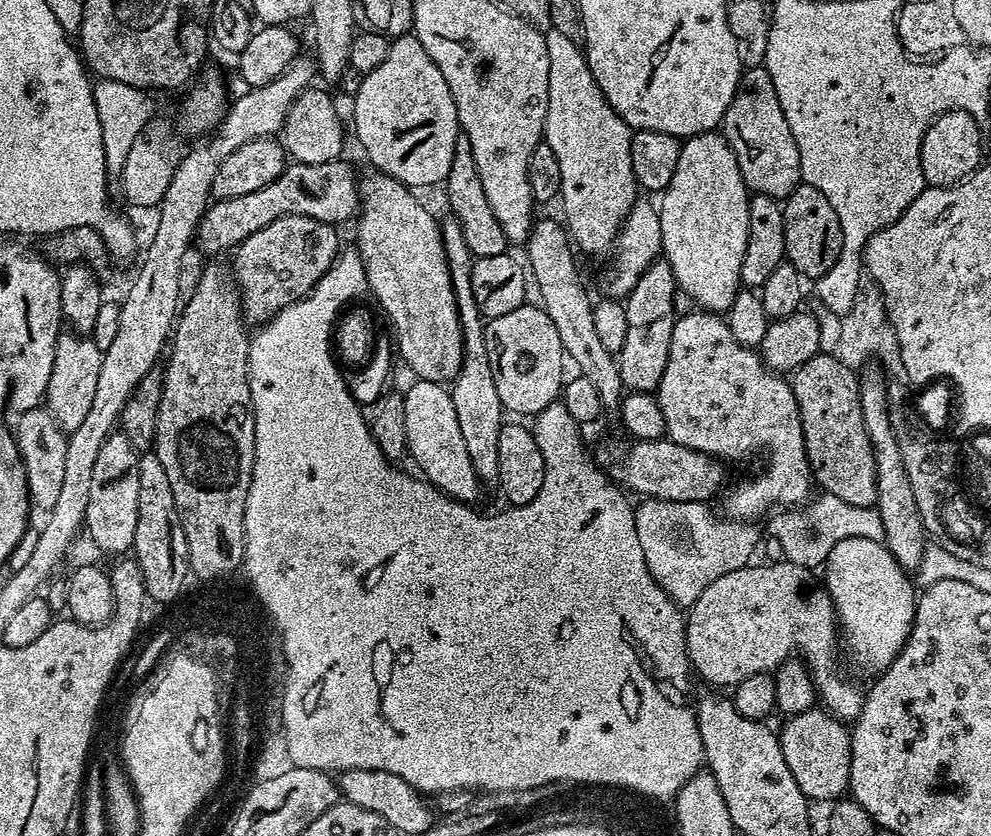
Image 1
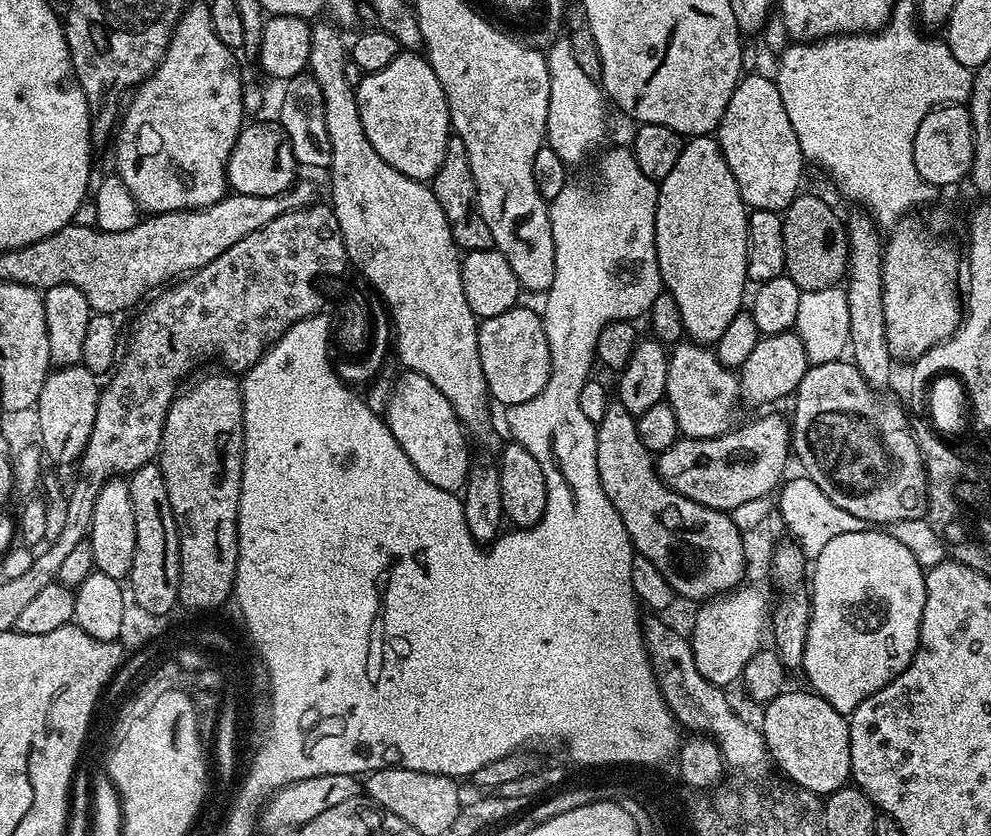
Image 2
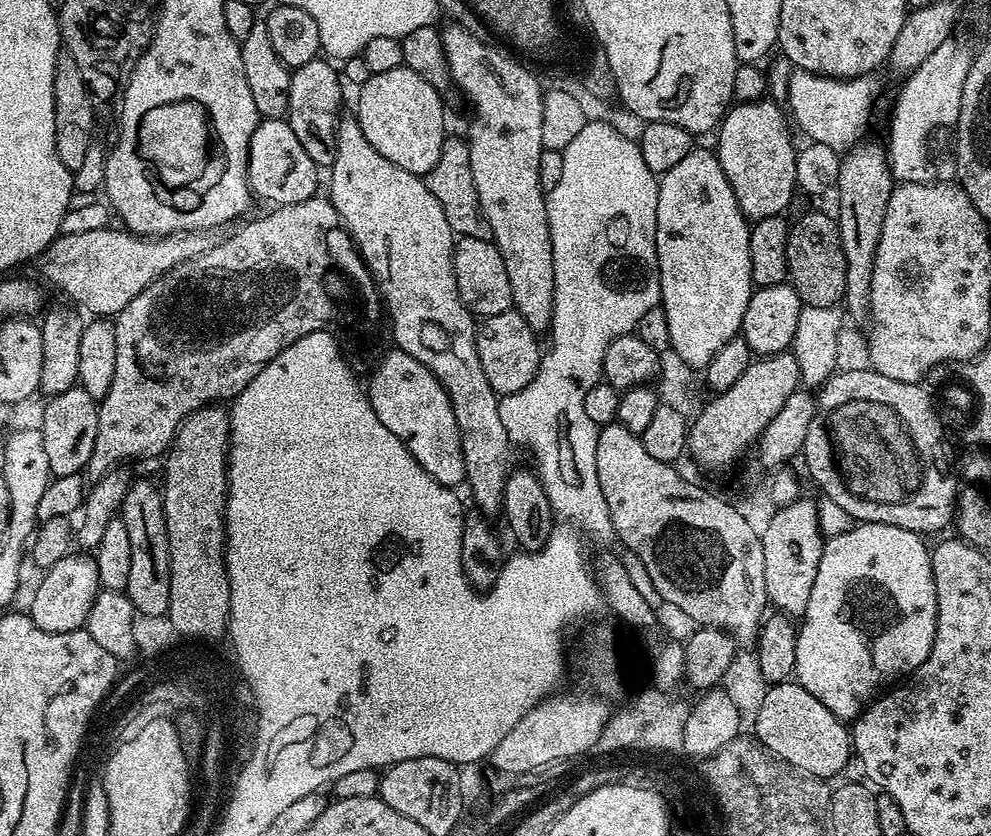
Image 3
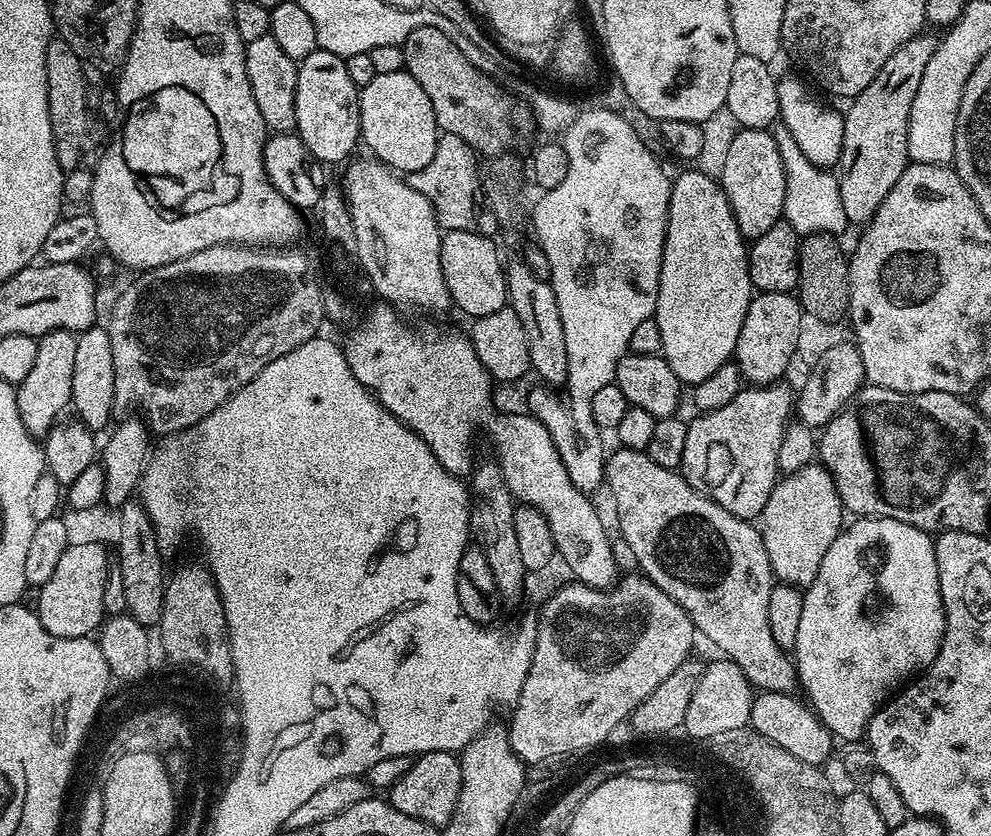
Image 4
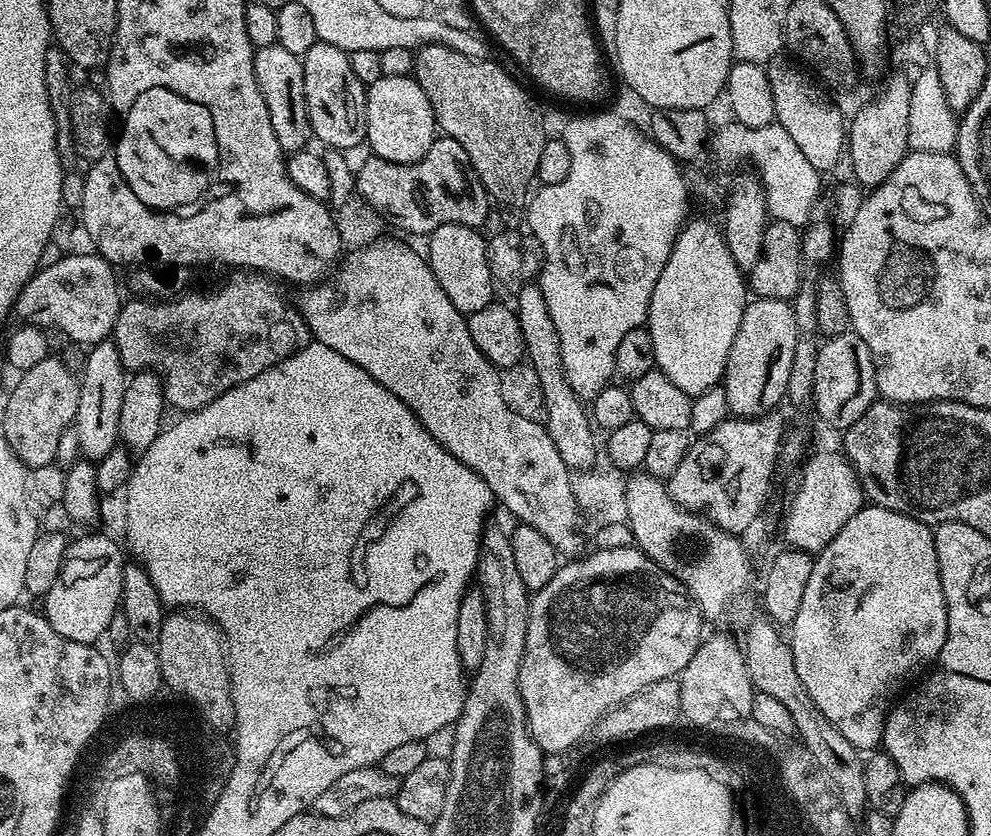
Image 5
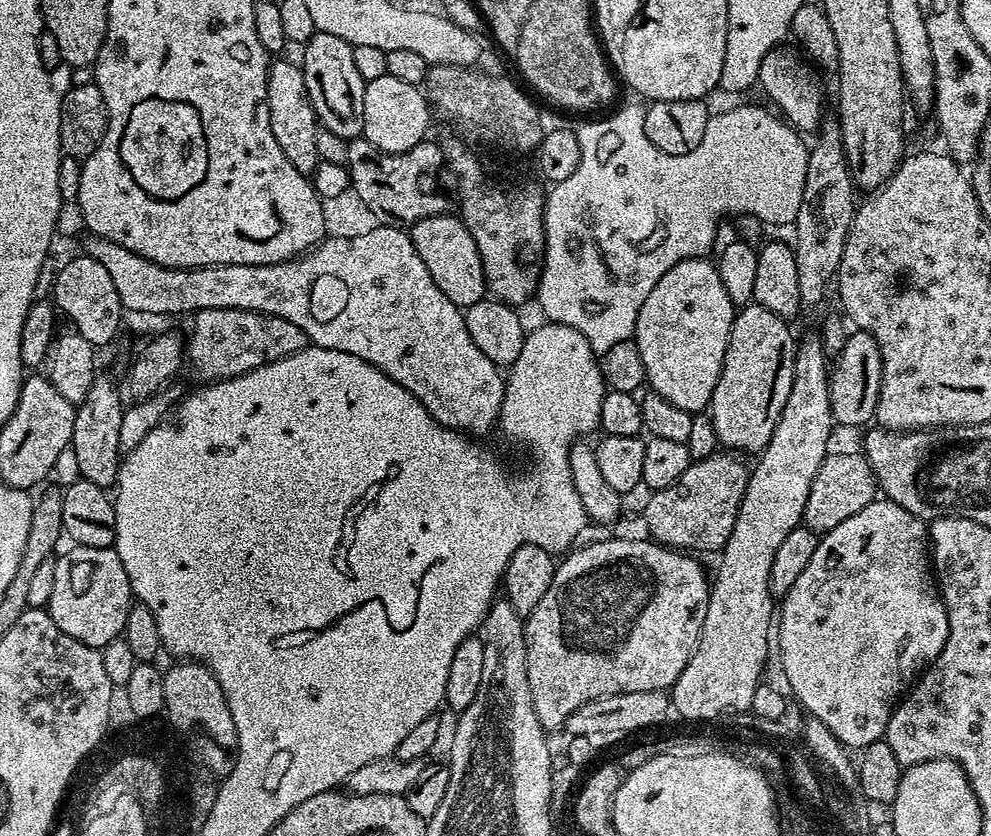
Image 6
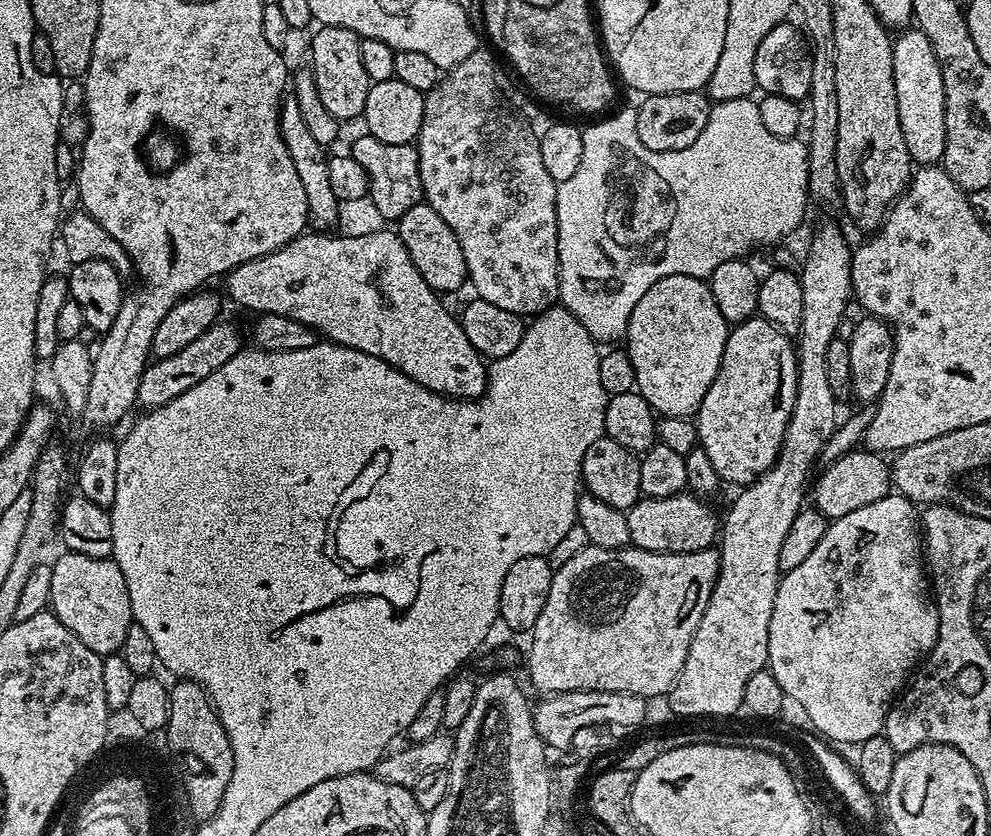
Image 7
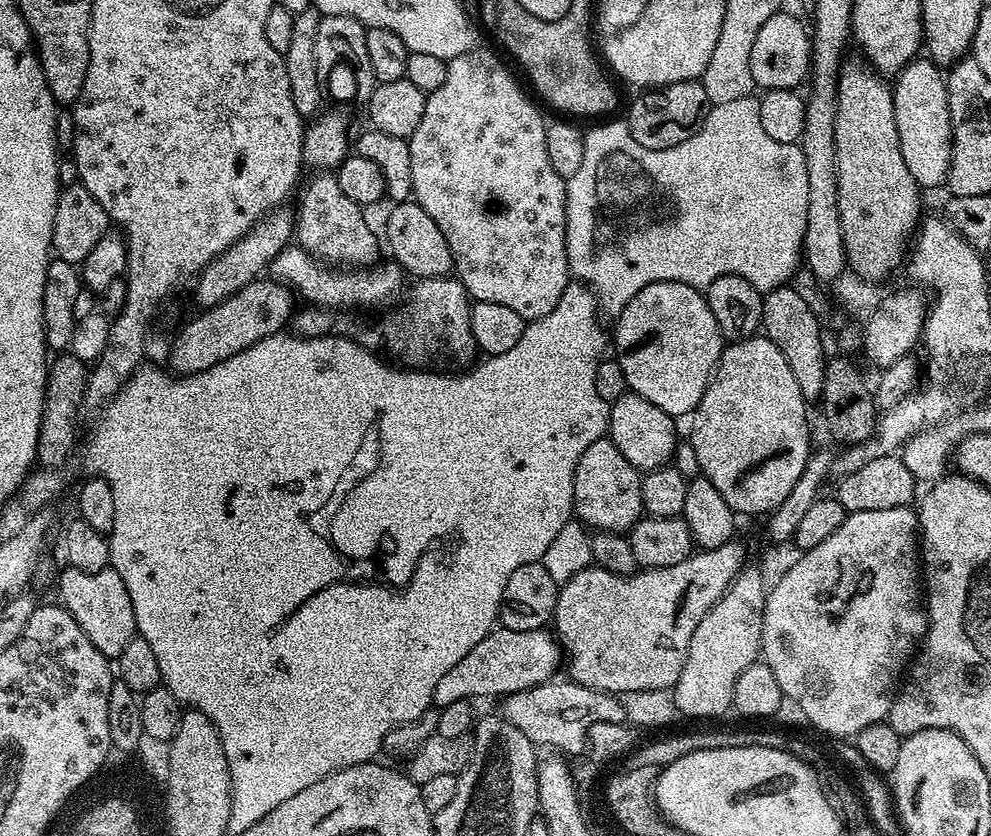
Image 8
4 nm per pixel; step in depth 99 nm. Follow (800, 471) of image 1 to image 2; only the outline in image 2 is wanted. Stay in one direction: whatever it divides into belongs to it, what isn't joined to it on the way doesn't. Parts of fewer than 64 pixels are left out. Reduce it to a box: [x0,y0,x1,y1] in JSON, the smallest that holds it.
[664,342,741,440]

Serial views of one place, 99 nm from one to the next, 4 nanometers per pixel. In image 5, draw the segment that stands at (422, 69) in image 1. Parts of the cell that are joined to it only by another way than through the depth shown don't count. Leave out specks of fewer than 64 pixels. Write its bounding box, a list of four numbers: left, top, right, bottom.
[366,76,438,164]

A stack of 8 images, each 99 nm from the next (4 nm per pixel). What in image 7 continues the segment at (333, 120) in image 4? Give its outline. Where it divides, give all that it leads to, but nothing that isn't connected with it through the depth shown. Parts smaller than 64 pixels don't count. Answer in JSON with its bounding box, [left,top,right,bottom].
[310,24,370,122]

